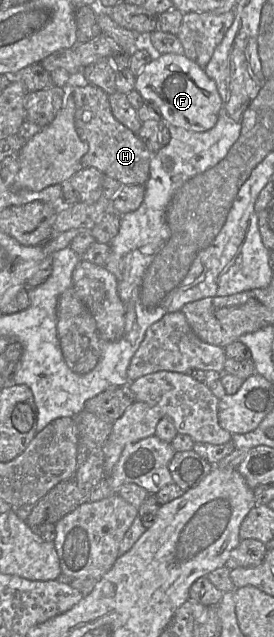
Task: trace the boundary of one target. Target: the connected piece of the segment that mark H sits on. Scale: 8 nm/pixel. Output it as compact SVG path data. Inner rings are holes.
M81 81L72 84L72 94L75 102L75 129L80 139L88 144L88 151L80 160L81 167L94 167L122 185L145 185L152 154L137 133L114 117L109 95L101 88Z

